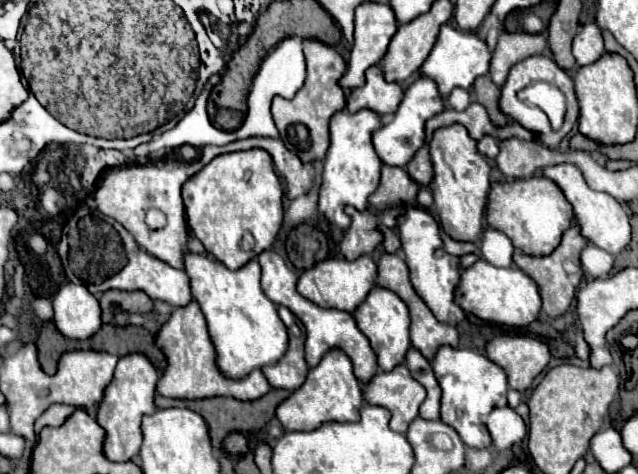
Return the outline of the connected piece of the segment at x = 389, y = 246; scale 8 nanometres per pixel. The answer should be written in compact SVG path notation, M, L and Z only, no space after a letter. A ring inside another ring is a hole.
M378 226L378 230L380 230L382 236L384 236L384 240L382 240L384 252L388 252L388 254L398 252L398 250L400 250L400 240L398 240L398 236L396 236L390 228L386 228L386 226Z

